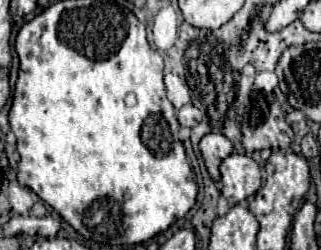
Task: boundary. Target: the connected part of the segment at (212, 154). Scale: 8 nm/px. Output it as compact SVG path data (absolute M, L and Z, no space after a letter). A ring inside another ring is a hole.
M206 134L200 140L200 152L204 158L204 164L212 176L214 182L220 180L220 162L232 154L232 144L222 134Z

